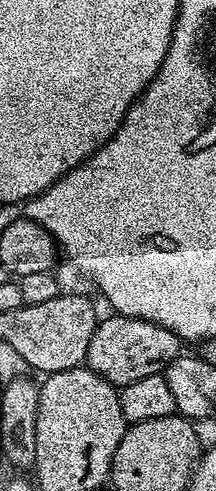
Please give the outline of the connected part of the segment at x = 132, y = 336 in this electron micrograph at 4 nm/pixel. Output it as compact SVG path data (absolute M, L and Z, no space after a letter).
M108 314L105 320L103 317L97 323L94 338L90 338L90 346L86 350L84 364L106 382L123 386L130 382L138 382L138 378L161 375L168 364L174 362L174 358L182 355L180 347L182 341L176 333L154 322Z

